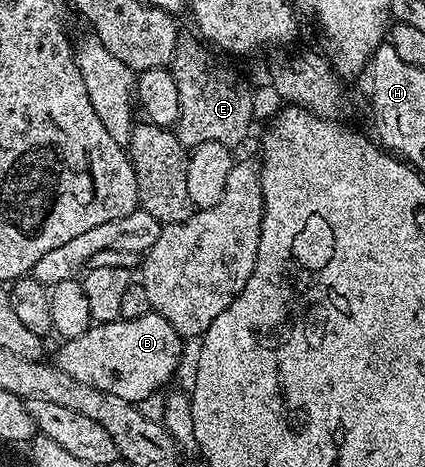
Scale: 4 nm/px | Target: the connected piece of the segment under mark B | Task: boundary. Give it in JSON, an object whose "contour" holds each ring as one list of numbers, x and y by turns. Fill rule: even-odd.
{"contour":[[152,310,132,320,120,318,108,324,92,323,91,329,85,334,72,340,64,339,62,343,53,356,53,362,65,370,69,378,77,378,77,382,85,382,85,386,97,386,97,390,117,394,117,398,125,398,130,404,138,405,141,398,149,398,149,394,160,391,164,387,162,384,174,374,183,356,185,340,165,317]]}

